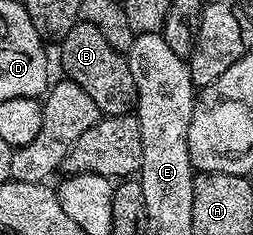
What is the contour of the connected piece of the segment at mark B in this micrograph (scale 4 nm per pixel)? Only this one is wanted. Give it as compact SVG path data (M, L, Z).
M78 21L75 27L71 27L66 37L59 43L61 49L61 69L68 80L75 82L91 99L95 99L95 107L106 117L123 117L134 112L137 103L137 88L135 87L135 75L131 75L131 67L128 60L122 54L118 53L107 39L103 39L103 34L97 28L91 27L91 23Z

